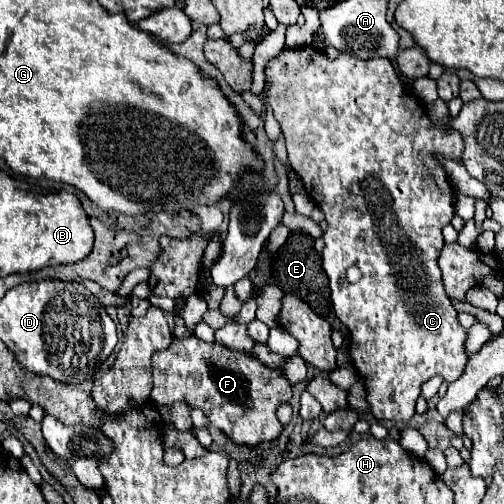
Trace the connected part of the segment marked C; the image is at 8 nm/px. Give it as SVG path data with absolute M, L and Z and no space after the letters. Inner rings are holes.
M304 46L304 48L282 48L278 52L278 56L274 56L272 60L268 60L266 64L266 96L264 96L264 104L272 108L274 118L278 120L284 140L286 140L286 148L288 148L288 158L290 164L294 168L294 172L302 178L306 192L314 198L314 202L318 202L320 210L326 214L326 222L328 228L324 232L324 252L322 252L322 268L330 280L330 298L332 298L332 306L334 306L334 314L338 316L338 320L348 328L350 336L352 336L352 346L350 346L350 356L354 360L354 366L358 368L358 372L364 376L364 384L368 390L368 402L370 402L370 412L380 418L380 420L410 420L414 416L414 406L416 400L420 396L420 386L432 378L434 374L444 376L446 382L454 382L462 376L464 366L468 362L466 354L464 354L464 340L466 340L466 330L458 324L456 320L456 310L452 308L450 298L444 292L442 286L442 276L440 276L440 268L436 264L436 258L444 246L442 240L442 228L446 224L450 224L452 216L454 216L454 196L456 192L452 190L452 184L448 180L448 172L444 168L444 164L434 156L434 154L442 154L450 160L456 162L464 162L462 160L462 152L464 152L464 144L462 144L462 136L458 136L458 132L454 132L454 128L450 128L450 116L448 116L448 124L446 128L438 126L432 122L428 110L424 108L424 104L412 94L408 94L408 90L402 86L396 68L392 64L392 60L386 58L370 58L370 60L360 60L356 56L350 54L338 54L338 58L330 60L322 50L312 48L312 46ZM350 266L356 266L360 270L360 280L356 284L350 284L346 280L346 270Z

